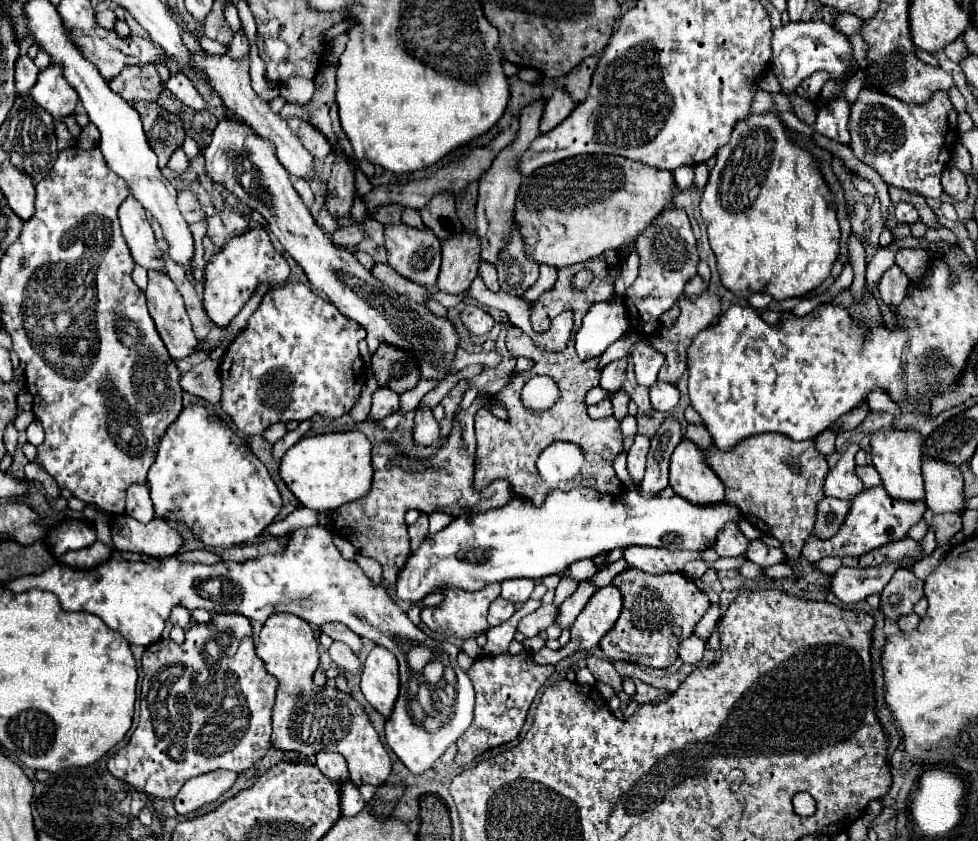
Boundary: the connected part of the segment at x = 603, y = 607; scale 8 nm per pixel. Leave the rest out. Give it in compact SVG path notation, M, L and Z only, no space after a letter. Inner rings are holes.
M614 584L600 588L588 600L588 604L578 614L578 618L574 620L574 624L570 628L570 632L572 632L570 642L564 648L560 648L558 652L548 652L546 648L542 648L540 652L534 654L534 662L536 664L556 664L558 660L570 656L578 648L580 650L594 648L602 640L602 636L614 626L614 622L620 616L620 610L622 610L620 590Z

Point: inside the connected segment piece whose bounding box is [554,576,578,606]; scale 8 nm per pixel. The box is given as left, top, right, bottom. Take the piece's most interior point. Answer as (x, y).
(566, 588)

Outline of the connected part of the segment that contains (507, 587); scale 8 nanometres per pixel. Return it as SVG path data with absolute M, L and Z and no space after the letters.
M524 578L522 580L506 580L506 582L502 582L502 598L514 602L516 606L522 606L530 598L534 584L536 582L530 582Z

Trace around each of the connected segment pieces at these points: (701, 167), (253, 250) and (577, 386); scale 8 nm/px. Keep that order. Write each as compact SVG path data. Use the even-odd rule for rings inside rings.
M696 164L694 166L694 186L704 188L708 182L708 166L706 164Z
M256 226L248 230L242 236L236 236L226 242L226 246L210 258L210 262L204 268L204 310L208 318L220 326L226 328L236 314L244 308L244 304L250 300L250 296L256 290L256 284L282 284L290 276L290 266L286 258L272 246L268 232L262 226Z
M512 326L506 336L506 348L510 354L524 354L534 360L532 370L518 372L514 376L514 382L508 384L500 394L492 396L500 406L508 410L508 420L502 422L492 416L490 410L480 410L476 414L476 472L474 482L476 488L488 486L496 478L510 480L514 492L526 500L530 500L534 506L540 506L544 502L544 482L536 470L538 454L548 448L550 444L562 440L578 444L584 452L584 466L580 470L578 482L582 486L590 486L608 494L620 494L624 488L612 468L612 460L618 452L622 452L622 432L620 422L616 418L604 418L604 420L592 420L586 412L584 396L590 388L598 386L600 382L600 370L598 370L598 358L594 360L580 360L574 350L574 340L566 344L562 352L546 352L540 350L528 334L524 334L520 328ZM546 374L550 376L558 388L560 398L558 402L544 410L544 412L530 412L528 408L520 406L520 390L532 376Z

